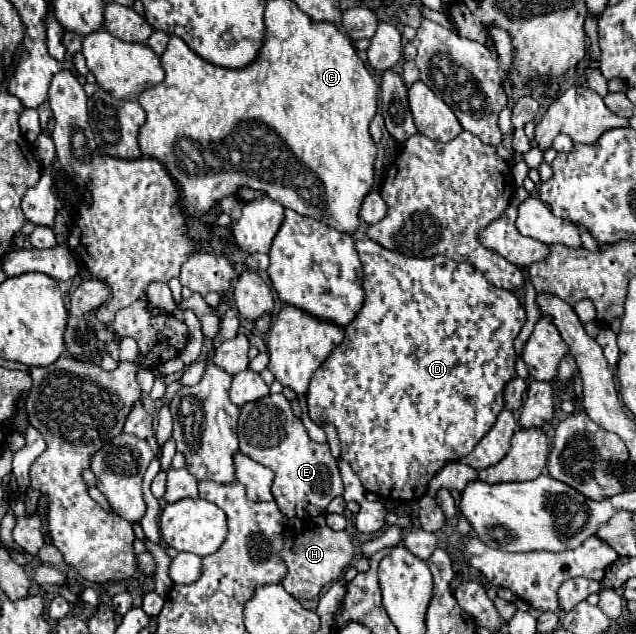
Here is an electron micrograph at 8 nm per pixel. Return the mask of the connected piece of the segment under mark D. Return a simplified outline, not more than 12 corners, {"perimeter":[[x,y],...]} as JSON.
{"perimeter":[[355,241],[365,303],[309,417],[419,501],[495,425],[517,297]]}

